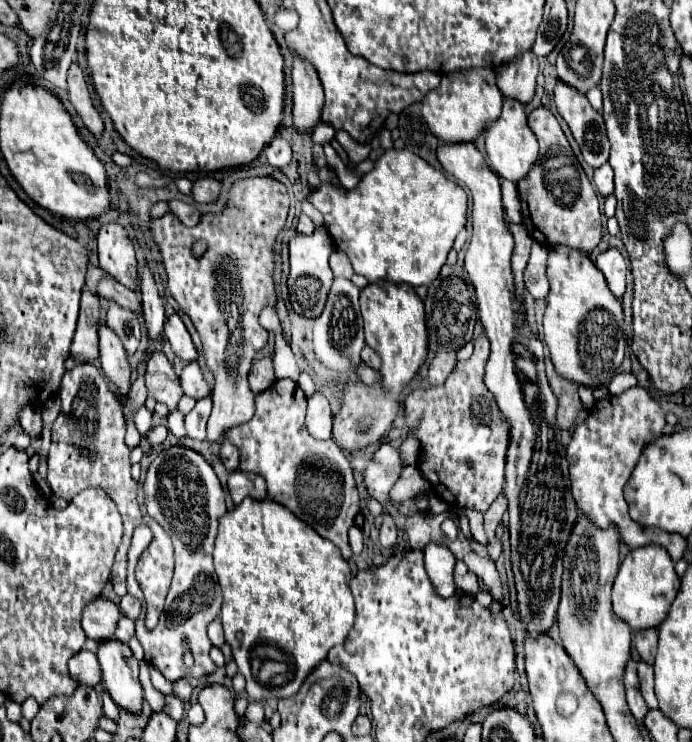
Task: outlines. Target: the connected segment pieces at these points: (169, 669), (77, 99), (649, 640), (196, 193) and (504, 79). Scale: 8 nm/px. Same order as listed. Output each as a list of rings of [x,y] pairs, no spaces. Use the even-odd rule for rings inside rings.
[[[173,446],[173,454],[163,456],[161,462],[153,462],[147,470],[145,480],[147,514],[153,516],[173,540],[175,576],[157,628],[147,630],[143,624],[143,616],[135,622],[137,640],[145,650],[145,660],[161,670],[161,674],[171,682],[179,678],[189,678],[189,674],[191,678],[203,678],[217,670],[217,666],[209,658],[209,650],[213,644],[207,636],[207,624],[221,610],[221,588],[213,570],[211,554],[219,518],[227,512],[225,492],[213,468],[197,452],[183,446],[177,448]],[[187,650],[195,658],[195,666],[191,670],[183,664],[183,654]]]
[[[79,62],[71,64],[71,68],[67,72],[67,84],[69,84],[69,100],[75,106],[81,120],[85,122],[85,126],[89,128],[89,132],[101,134],[103,132],[103,120],[93,106],[93,100],[89,96],[89,88],[87,88],[87,82],[85,82],[85,76],[83,76]]]
[[[641,630],[633,638],[633,648],[641,656],[643,662],[653,666],[655,652],[657,652],[657,630]]]
[[[201,178],[201,180],[195,180],[193,184],[193,200],[195,202],[215,202],[217,196],[219,196],[219,190],[221,190],[221,182],[215,180],[215,178]]]
[[[525,52],[519,60],[503,64],[495,70],[497,86],[505,98],[521,100],[521,104],[529,104],[535,94],[535,78],[537,78],[537,58],[533,52]]]

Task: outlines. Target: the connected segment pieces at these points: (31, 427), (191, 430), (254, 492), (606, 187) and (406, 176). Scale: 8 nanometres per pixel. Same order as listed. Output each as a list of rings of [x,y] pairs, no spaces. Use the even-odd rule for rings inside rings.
[[[27,404],[27,408],[23,408],[23,412],[19,414],[19,422],[27,432],[27,436],[31,440],[37,440],[41,432],[41,408],[35,404]]]
[[[203,398],[195,404],[195,408],[185,416],[185,428],[187,434],[195,440],[205,440],[207,434],[207,418],[211,412],[211,398]]]
[[[235,470],[229,474],[229,494],[235,504],[241,504],[243,498],[251,496],[255,500],[265,500],[267,498],[267,484],[263,476],[253,474],[253,472],[243,472]]]
[[[605,164],[601,168],[595,170],[595,176],[593,176],[593,182],[599,190],[601,196],[611,196],[613,194],[613,172],[611,172],[611,166]]]
[[[387,150],[387,152],[375,162],[375,168],[373,168],[369,174],[365,174],[365,176],[361,178],[361,182],[359,182],[359,186],[357,186],[355,190],[343,192],[343,188],[335,188],[335,186],[331,186],[331,184],[323,184],[323,186],[319,186],[317,190],[313,190],[313,192],[307,196],[307,200],[325,216],[325,226],[327,226],[327,230],[331,232],[331,236],[333,236],[333,240],[335,240],[335,246],[337,246],[339,250],[343,250],[343,252],[349,256],[355,274],[365,276],[371,284],[381,282],[381,280],[387,280],[387,282],[395,282],[395,284],[405,282],[405,284],[411,284],[411,286],[429,286],[429,284],[439,276],[439,272],[441,272],[441,268],[443,268],[443,264],[445,264],[445,260],[447,260],[447,254],[449,254],[449,250],[453,248],[453,242],[455,242],[457,234],[459,234],[459,232],[465,228],[465,224],[467,224],[467,194],[465,194],[465,190],[463,190],[455,180],[447,178],[443,172],[435,170],[433,166],[429,166],[423,158],[419,158],[419,156],[413,154],[411,150]]]

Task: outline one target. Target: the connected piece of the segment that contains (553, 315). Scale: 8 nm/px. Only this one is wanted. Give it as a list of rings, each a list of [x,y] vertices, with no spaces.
[[[567,246],[549,248],[547,276],[551,290],[543,316],[543,334],[557,374],[587,388],[607,386],[625,356],[621,302],[609,292],[591,258],[579,250]]]

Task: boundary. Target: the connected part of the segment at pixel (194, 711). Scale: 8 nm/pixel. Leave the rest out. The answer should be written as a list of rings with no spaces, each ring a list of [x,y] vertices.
[[[197,702],[191,704],[191,708],[187,710],[187,718],[189,718],[189,722],[191,722],[193,726],[201,726],[203,720],[205,720],[205,716],[203,716],[203,708],[201,708]]]

